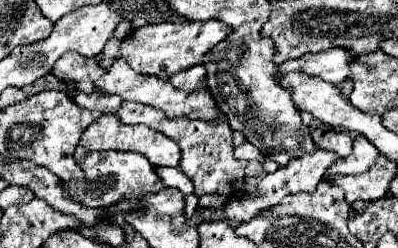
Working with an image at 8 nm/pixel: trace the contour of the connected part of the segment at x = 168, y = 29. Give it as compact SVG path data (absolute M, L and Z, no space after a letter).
M209 19L209 21L191 21L191 23L159 23L159 25L145 25L135 29L127 35L117 51L117 59L125 59L137 73L143 75L157 75L167 79L169 75L183 71L187 67L203 63L203 55L223 41L231 29L223 25L223 21Z

